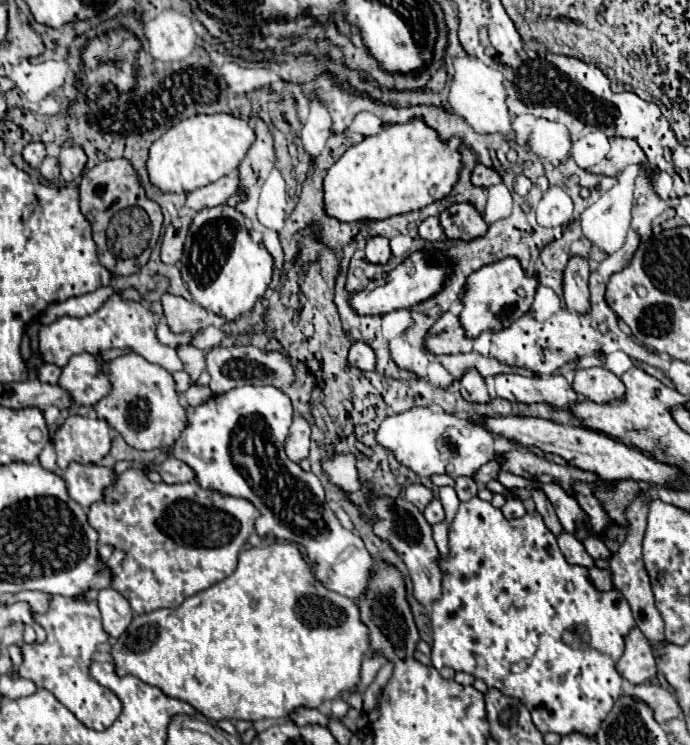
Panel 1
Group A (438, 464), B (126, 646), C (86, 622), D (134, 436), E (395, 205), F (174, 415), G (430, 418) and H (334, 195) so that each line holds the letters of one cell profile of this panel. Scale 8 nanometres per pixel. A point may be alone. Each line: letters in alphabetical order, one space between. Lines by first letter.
A G
B
C
D F
E H

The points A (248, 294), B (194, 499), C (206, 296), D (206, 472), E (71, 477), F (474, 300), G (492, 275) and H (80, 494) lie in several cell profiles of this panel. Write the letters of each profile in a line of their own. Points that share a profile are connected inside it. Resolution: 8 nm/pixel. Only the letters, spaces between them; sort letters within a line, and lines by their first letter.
A C
B
D
E H
F G

